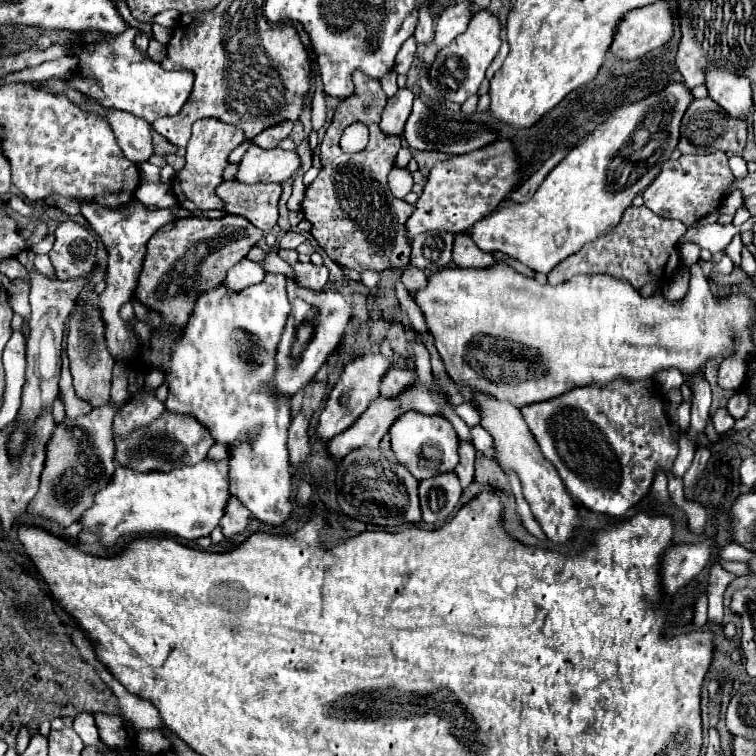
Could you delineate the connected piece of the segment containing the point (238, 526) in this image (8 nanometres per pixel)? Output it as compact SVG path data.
M232 496L228 500L228 506L226 506L226 514L222 516L220 520L220 528L222 528L222 534L226 538L232 538L236 534L240 534L246 526L248 526L248 520L250 520L250 510L246 506L242 506L242 502Z

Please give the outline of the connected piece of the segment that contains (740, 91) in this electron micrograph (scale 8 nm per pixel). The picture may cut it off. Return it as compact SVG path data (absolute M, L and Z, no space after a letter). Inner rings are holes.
M706 72L708 96L720 104L734 118L748 118L752 112L752 90L746 76L734 76L732 72Z

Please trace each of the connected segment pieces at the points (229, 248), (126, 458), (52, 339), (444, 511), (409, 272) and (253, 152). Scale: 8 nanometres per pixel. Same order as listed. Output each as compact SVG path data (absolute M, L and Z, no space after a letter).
M232 214L218 220L200 216L172 220L148 242L144 268L138 278L136 300L156 312L162 312L162 324L166 324L166 328L178 328L178 332L182 332L198 296L220 286L226 272L246 258L248 250L262 238L262 234L264 232L252 226L246 218Z
M166 410L158 420L130 432L130 436L114 438L114 444L116 444L114 462L118 466L130 468L130 470L136 470L136 472L150 472L150 470L170 472L170 468L178 468L178 466L184 466L184 464L192 466L192 464L198 464L200 460L204 460L210 446L214 444L214 438L198 422L196 416L174 414L174 412Z
M24 250L16 258L24 264L30 276L30 306L32 306L32 318L30 318L30 338L26 346L26 384L22 392L22 406L18 412L18 420L32 424L38 412L46 406L52 406L54 398L58 396L58 380L60 380L60 354L62 354L62 336L66 328L66 320L74 308L74 298L82 292L84 280L70 280L70 282L60 282L52 280L44 274L40 274L32 262L34 252Z
M446 472L442 476L434 476L420 482L418 488L420 496L420 510L422 510L422 522L438 526L450 518L454 512L462 488L458 482L458 476L454 472Z
M410 264L402 270L402 282L404 282L404 286L406 286L408 292L416 292L416 290L424 288L426 286L426 280L428 280L426 274L422 270L410 266Z
M252 144L240 160L234 178L242 184L284 182L290 176L294 176L298 168L300 158L296 152L286 152L282 148L262 150L256 144Z

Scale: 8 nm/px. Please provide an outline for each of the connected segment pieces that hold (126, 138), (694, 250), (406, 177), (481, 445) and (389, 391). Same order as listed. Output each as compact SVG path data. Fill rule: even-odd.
M106 112L106 118L110 120L118 146L122 148L128 160L142 164L154 154L152 130L146 120L132 116L128 112Z
M684 242L680 246L680 256L682 256L682 266L692 266L700 258L700 246L694 242Z
M392 168L390 176L388 176L388 186L390 186L390 192L396 196L396 198L404 198L410 190L412 190L412 174L408 168Z
M474 426L470 432L472 432L472 438L474 438L474 448L482 454L490 454L492 448L494 448L492 436L482 426Z
M390 368L388 374L382 378L382 386L380 386L380 394L384 398L394 398L400 396L406 388L416 384L416 374L410 370L402 370L402 368Z

